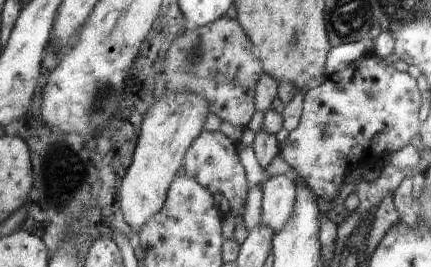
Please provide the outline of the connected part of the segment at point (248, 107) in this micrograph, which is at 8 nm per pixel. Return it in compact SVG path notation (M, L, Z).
M222 16L212 24L204 26L189 26L187 33L179 35L173 39L173 43L167 49L167 59L165 59L165 79L166 91L175 91L175 93L195 93L207 101L208 109L221 117L221 121L227 121L235 127L245 127L253 113L253 95L255 95L255 85L261 80L264 74L263 63L253 55L252 40L245 33L243 26L238 20L225 19Z

